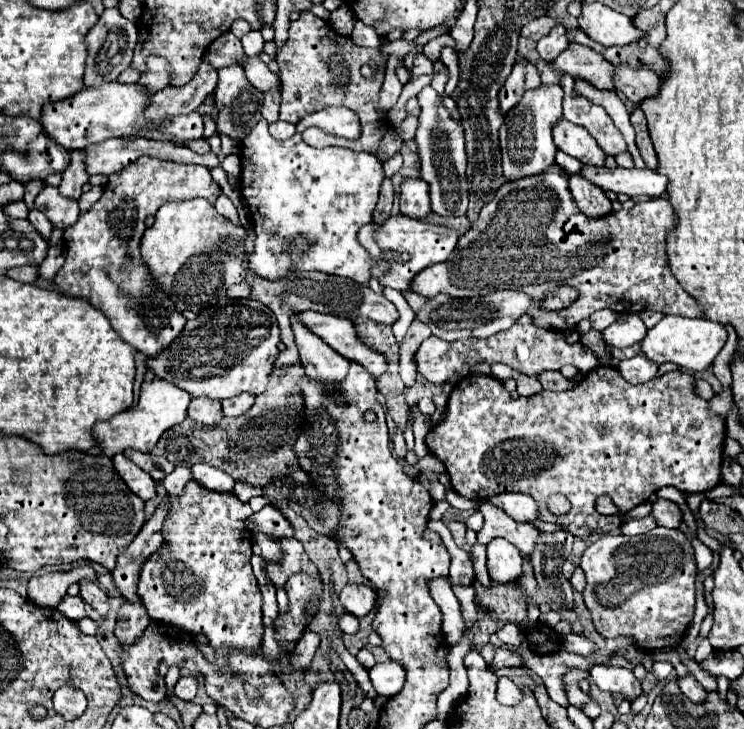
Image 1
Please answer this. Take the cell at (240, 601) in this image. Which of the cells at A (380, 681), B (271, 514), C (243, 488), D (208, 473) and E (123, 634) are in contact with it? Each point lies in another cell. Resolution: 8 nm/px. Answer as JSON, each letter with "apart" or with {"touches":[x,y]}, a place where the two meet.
{"A":"apart","B":{"touches":[247,525]},"C":{"touches":[238,497]},"D":{"touches":[210,489]},"E":{"touches":[146,610]}}

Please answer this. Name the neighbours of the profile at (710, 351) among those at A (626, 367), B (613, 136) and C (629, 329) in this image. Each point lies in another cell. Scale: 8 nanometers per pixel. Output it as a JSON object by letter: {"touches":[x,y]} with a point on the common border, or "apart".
{"A":{"touches":[648,359]},"B":"apart","C":{"touches":[644,336]}}

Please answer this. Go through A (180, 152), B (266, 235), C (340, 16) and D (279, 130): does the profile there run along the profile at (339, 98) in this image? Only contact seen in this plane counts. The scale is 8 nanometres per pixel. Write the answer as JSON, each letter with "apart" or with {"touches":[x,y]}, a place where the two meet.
{"A":"apart","B":{"touches":[360,151]},"C":{"touches":[337,31]},"D":{"touches":[287,121]}}

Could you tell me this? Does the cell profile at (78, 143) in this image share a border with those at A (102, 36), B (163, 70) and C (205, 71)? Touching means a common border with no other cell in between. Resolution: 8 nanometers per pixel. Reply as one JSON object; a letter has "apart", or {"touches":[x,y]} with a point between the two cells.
{"A":{"touches":[100,84]},"B":{"touches":[144,88]},"C":{"touches":[147,108]}}

